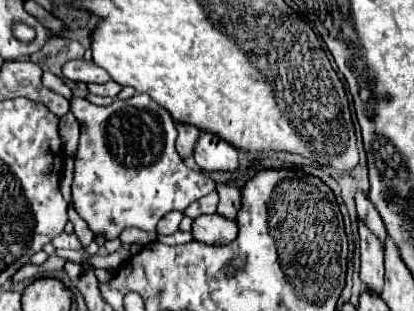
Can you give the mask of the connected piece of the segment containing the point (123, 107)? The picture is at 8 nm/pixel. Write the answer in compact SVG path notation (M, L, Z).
M135 94L133 98L129 100L119 100L115 98L115 102L111 106L93 106L91 102L87 102L85 98L77 98L73 96L71 98L71 112L73 116L77 118L77 122L81 124L81 140L79 140L79 150L75 154L75 180L73 180L73 206L75 206L75 212L89 224L89 228L95 232L95 236L103 236L105 240L113 240L117 238L125 228L129 226L135 226L135 228L141 228L145 232L155 232L155 226L157 222L171 210L185 210L191 202L199 200L201 196L207 196L209 192L215 190L215 182L209 174L203 176L203 172L199 170L189 170L181 156L177 154L175 150L175 138L177 138L177 128L175 128L175 122L171 118L171 114L167 110L163 110L161 106L157 106L157 102L153 102L153 98L149 98L149 94Z

